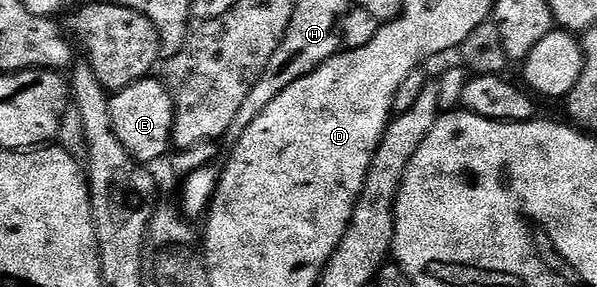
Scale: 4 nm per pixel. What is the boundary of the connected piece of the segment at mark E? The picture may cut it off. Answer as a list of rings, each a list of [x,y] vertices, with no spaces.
[[[155,79],[139,80],[111,96],[113,130],[117,138],[121,138],[121,146],[125,146],[132,158],[144,166],[154,165],[154,160],[163,155],[166,157],[173,148],[171,131],[175,125],[175,103],[166,83]]]

